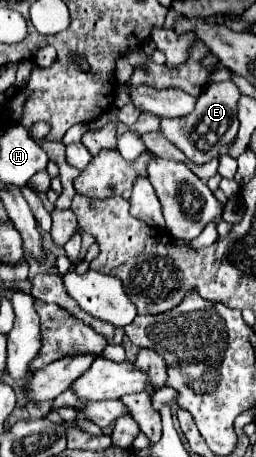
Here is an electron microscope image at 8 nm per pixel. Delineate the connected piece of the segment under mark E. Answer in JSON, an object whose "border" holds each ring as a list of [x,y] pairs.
{"border":[[[232,80],[212,82],[198,96],[196,106],[190,114],[182,118],[160,118],[160,132],[176,148],[180,148],[192,162],[204,164],[212,160],[214,156],[218,156],[224,144],[230,144],[236,138],[238,124],[240,124],[238,122],[238,98],[240,98],[240,90]]]}

